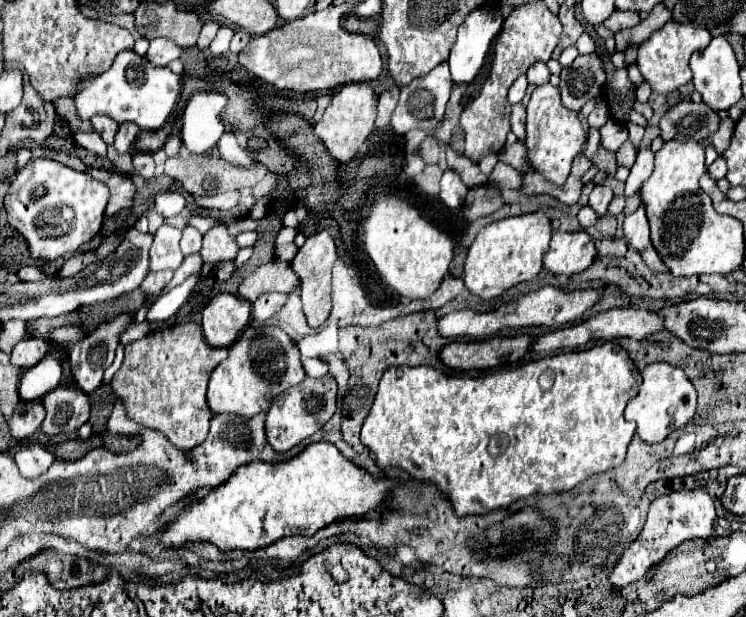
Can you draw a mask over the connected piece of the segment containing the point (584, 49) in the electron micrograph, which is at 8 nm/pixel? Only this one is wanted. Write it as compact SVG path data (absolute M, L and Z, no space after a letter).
M582 34L580 40L576 42L576 48L580 54L594 54L596 52L596 46L594 46L594 40L588 36L588 34Z

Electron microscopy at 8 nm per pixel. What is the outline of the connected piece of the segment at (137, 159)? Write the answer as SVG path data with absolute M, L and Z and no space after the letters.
M136 152L134 154L134 170L136 174L140 174L142 178L152 178L154 176L154 158L150 152Z

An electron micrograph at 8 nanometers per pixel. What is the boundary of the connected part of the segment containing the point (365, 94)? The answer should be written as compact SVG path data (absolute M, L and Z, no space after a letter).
M346 84L338 94L334 94L332 104L326 108L322 120L314 124L314 134L322 138L332 158L338 162L350 162L362 142L368 138L368 134L374 130L374 118L376 118L376 98L368 84Z

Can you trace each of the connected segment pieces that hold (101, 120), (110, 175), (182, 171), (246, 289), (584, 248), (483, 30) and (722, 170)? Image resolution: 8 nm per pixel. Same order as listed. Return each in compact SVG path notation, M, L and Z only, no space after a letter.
M100 114L100 116L92 116L92 128L102 134L106 144L112 144L114 142L114 134L118 132L118 122L112 120L106 114Z
M88 168L86 172L90 176L102 180L104 184L108 184L110 199L105 210L106 217L114 216L116 212L120 212L123 208L132 206L136 186L130 178L122 176L120 172L110 172L110 170L104 170L104 168Z
M182 146L182 150L180 150L178 156L166 160L166 170L164 172L168 176L172 176L174 180L180 180L182 186L190 194L194 194L194 196L200 196L200 194L218 194L218 192L240 190L240 188L252 188L252 186L256 186L268 174L266 166L262 166L262 164L256 166L256 168L240 170L240 168L232 166L230 162L226 162L224 158L210 158L206 154L192 154L184 146Z
M274 260L256 268L248 278L244 278L240 284L240 296L248 302L256 302L256 298L266 292L290 294L296 284L298 276L292 272L290 264Z
M554 232L550 250L544 256L544 268L552 274L572 276L586 270L596 258L596 246L588 232Z
M478 8L466 16L458 28L458 38L450 50L448 66L454 84L470 84L480 72L492 38L500 32L500 8Z
M718 156L718 158L708 166L708 174L710 174L710 178L714 178L714 180L724 178L724 176L726 176L726 160L724 160L722 156Z

